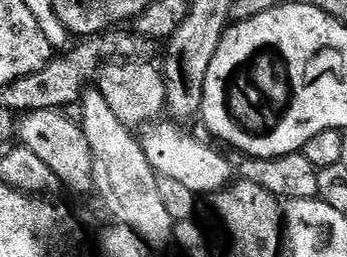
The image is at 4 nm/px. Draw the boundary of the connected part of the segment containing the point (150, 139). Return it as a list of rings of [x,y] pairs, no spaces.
[[[161,119],[156,123],[150,123],[144,126],[143,132],[140,134],[139,140],[143,151],[147,155],[147,163],[151,163],[151,167],[162,177],[167,179],[175,179],[179,183],[183,183],[186,187],[191,187],[191,191],[198,195],[212,195],[218,189],[226,188],[230,184],[229,169],[231,173],[231,161],[224,157],[221,153],[216,153],[209,145],[204,145],[201,141],[196,141],[189,133],[184,133],[184,128],[178,127],[172,120]]]

